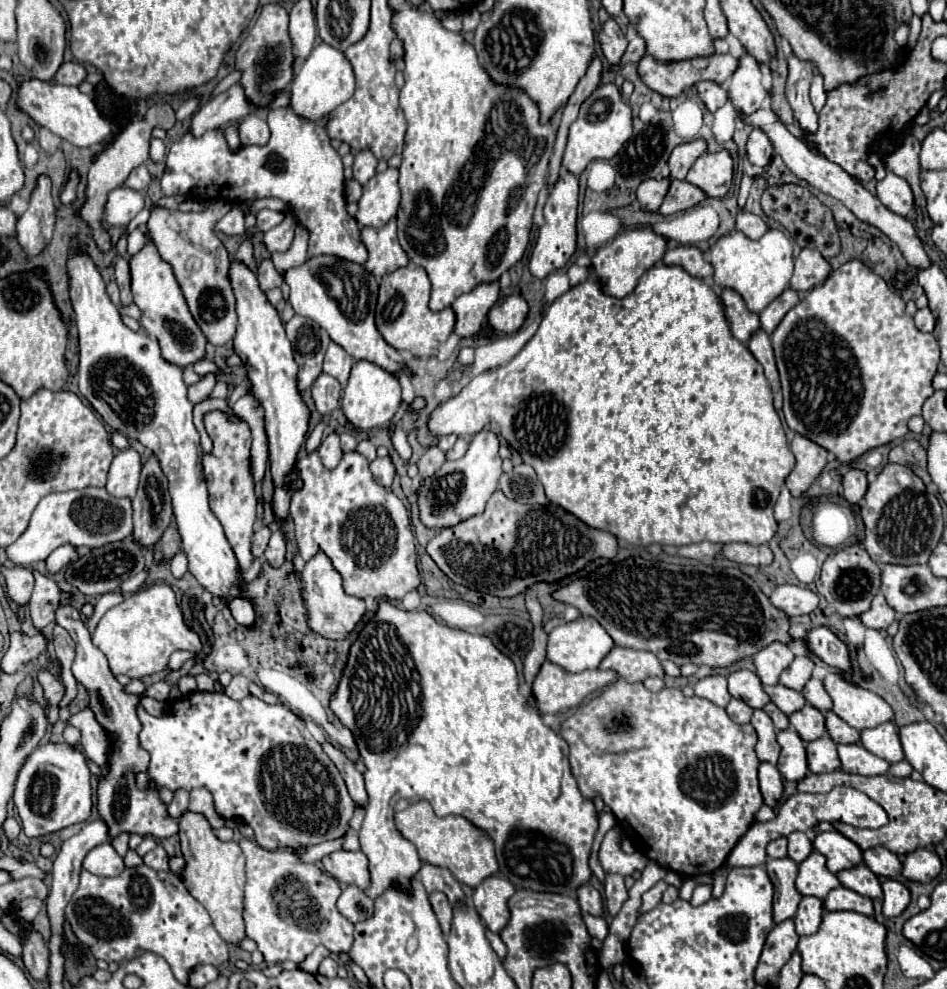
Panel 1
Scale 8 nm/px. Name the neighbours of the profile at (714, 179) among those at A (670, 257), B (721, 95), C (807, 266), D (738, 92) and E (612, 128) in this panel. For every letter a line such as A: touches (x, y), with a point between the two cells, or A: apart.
A: apart
B: apart
C: apart
D: apart
E: apart

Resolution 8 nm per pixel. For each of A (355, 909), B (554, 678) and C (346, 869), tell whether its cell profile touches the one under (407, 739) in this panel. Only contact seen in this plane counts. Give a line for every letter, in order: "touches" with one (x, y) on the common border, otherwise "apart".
A: touches (368, 894)
B: touches (539, 711)
C: touches (367, 866)

